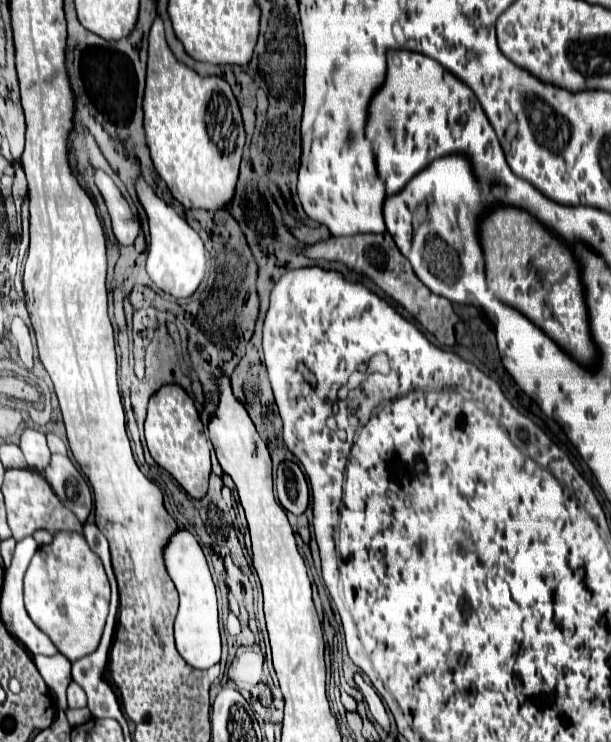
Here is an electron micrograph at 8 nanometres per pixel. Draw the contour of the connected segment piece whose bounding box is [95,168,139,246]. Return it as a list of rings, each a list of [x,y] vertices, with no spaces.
[[[95,168],[95,184],[97,184],[97,188],[105,200],[105,206],[109,210],[113,234],[115,234],[117,242],[121,246],[133,244],[133,240],[139,234],[139,220],[133,216],[127,200],[123,198],[123,194],[115,186],[115,182],[99,168]]]

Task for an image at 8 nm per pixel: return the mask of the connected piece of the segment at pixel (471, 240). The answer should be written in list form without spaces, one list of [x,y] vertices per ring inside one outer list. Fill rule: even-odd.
[[[445,156],[435,160],[431,166],[427,166],[419,176],[415,176],[403,192],[395,196],[385,198],[383,216],[389,234],[393,236],[395,244],[403,252],[403,256],[411,262],[415,274],[431,292],[455,302],[455,296],[479,296],[487,294],[485,286],[485,266],[483,266],[483,254],[477,238],[477,224],[479,216],[485,212],[485,208],[491,208],[491,204],[497,204],[497,198],[493,198],[471,174],[471,164],[465,156]],[[435,236],[441,240],[441,250],[435,246]]]

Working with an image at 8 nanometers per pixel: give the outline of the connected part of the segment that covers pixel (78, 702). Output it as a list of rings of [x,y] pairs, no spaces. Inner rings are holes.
[[[71,682],[69,688],[67,688],[67,702],[69,702],[69,708],[85,708],[87,706],[87,698],[85,698],[85,692],[79,684]]]

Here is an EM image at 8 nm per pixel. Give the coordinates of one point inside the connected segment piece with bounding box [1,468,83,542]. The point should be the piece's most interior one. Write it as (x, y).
(31, 505)

